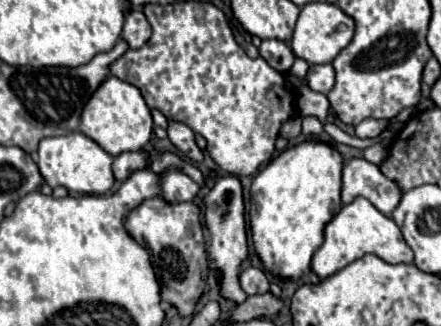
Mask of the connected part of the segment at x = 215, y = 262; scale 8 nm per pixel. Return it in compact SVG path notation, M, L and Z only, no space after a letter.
M226 175L216 181L216 185L206 195L206 227L210 231L210 267L216 267L222 271L222 295L226 299L232 299L236 303L246 301L246 293L240 289L238 283L238 271L240 263L248 257L246 247L246 229L244 229L244 201L242 201L242 185L238 177Z

